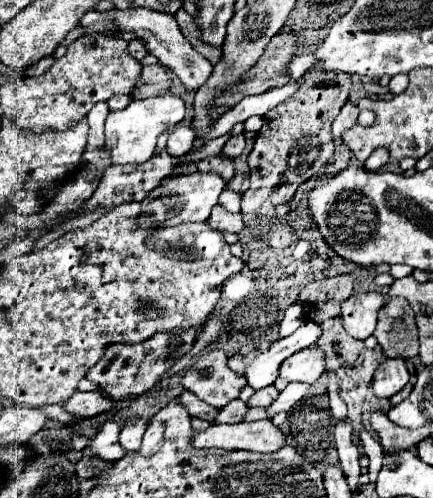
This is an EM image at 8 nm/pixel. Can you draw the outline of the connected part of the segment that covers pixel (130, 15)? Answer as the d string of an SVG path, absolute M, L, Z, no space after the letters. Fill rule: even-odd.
M132 6L132 8L126 8L126 10L114 8L110 12L92 10L80 20L80 26L90 26L90 24L94 24L98 20L114 20L116 30L120 30L120 32L134 32L134 36L146 44L146 50L150 54L154 54L160 62L164 62L168 68L172 68L172 72L182 80L186 90L198 90L202 84L208 82L208 78L212 74L212 64L204 56L200 56L190 46L190 42L182 36L182 32L180 32L180 28L176 24L176 18L172 14L156 12L156 10L142 8L142 6Z

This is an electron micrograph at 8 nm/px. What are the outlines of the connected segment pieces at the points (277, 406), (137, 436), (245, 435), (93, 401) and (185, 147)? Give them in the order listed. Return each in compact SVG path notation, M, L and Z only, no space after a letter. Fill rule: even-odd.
M288 384L288 386L278 394L278 398L268 406L268 416L274 416L274 414L278 414L278 412L288 412L288 410L292 410L292 406L294 406L298 400L306 398L306 396L310 396L310 386L308 386L308 384Z
M134 416L134 418L128 418L126 424L122 426L120 430L120 446L126 448L126 450L140 450L140 444L142 444L142 436L144 436L144 430L148 426L148 418L140 418L140 416Z
M256 420L238 424L212 424L208 430L196 432L192 444L196 448L274 452L288 442L286 434L270 420Z
M76 390L72 398L64 404L64 408L76 418L94 418L94 416L100 416L102 412L112 410L114 406L116 402L108 402L108 398L100 394L100 390L92 390L92 392Z
M178 126L168 136L168 152L170 152L170 156L180 158L180 156L188 154L194 148L194 138L196 138L196 132L192 128Z

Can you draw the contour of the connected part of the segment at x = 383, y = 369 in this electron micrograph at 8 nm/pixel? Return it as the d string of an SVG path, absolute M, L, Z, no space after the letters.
M384 360L372 378L372 390L378 398L392 398L396 392L400 392L404 388L404 384L408 382L408 370L404 360Z

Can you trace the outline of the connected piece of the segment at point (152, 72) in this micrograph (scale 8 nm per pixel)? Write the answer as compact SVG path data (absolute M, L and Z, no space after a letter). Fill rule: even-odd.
M160 64L144 66L130 96L132 96L132 100L150 98L150 96L164 94L168 88L170 88L170 74L166 72L164 66L160 66Z

